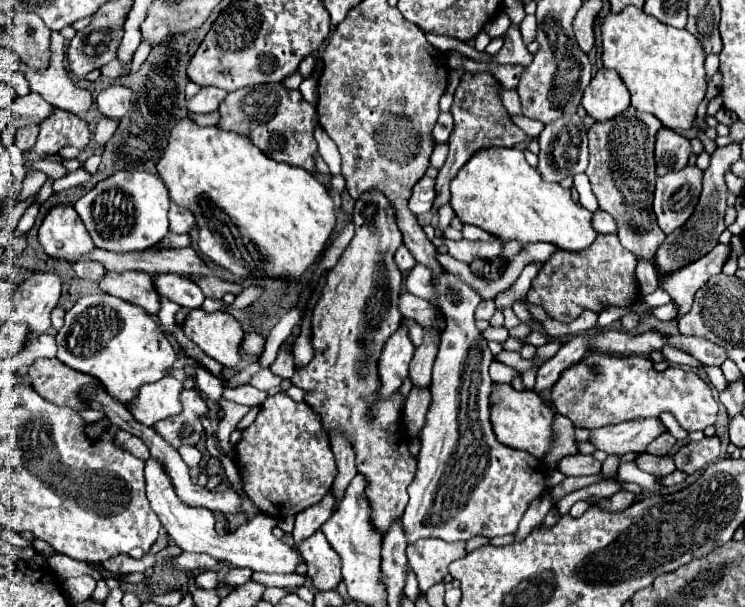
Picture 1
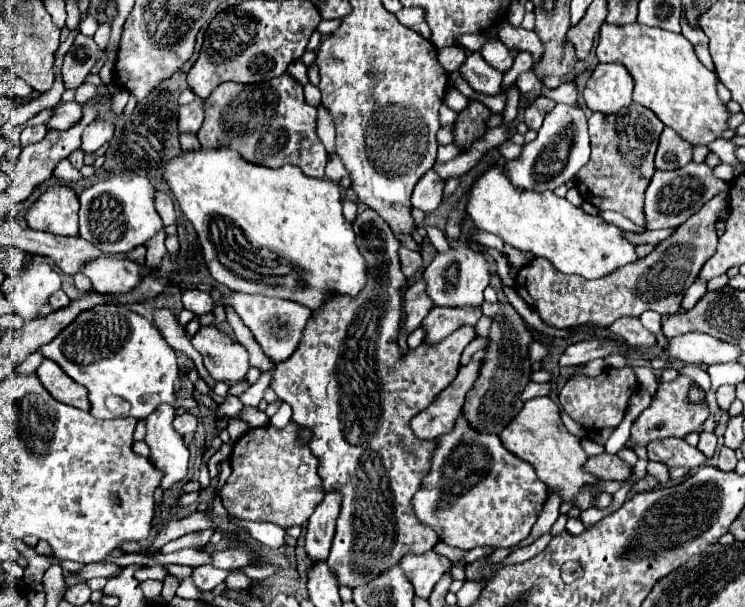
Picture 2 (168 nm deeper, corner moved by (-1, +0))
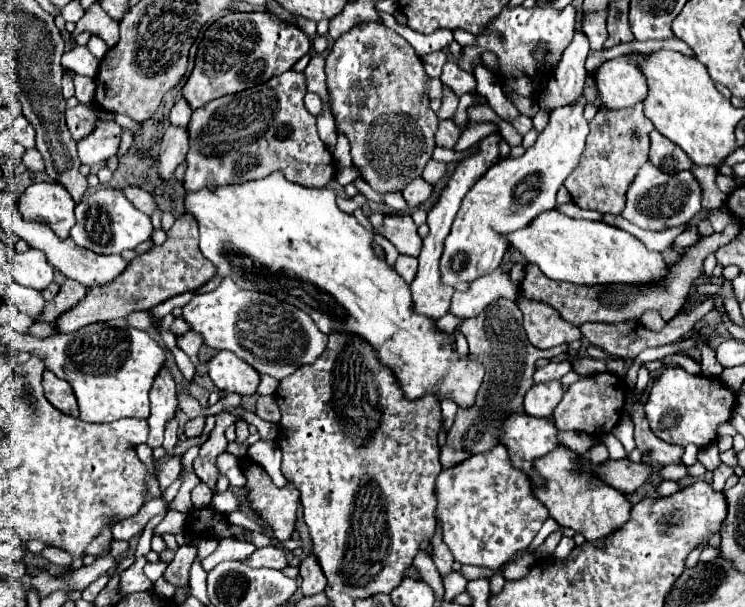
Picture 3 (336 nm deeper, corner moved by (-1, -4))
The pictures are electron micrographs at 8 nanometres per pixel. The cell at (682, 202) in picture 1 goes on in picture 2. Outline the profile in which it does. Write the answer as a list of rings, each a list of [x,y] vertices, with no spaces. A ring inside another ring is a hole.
[[[690,162],[688,166],[672,170],[672,172],[656,170],[654,176],[650,178],[650,184],[648,184],[646,196],[644,196],[644,220],[646,220],[646,228],[648,230],[678,228],[692,214],[696,214],[712,196],[716,196],[720,192],[728,192],[728,186],[726,186],[726,182],[718,180],[712,174],[712,168],[708,164]]]

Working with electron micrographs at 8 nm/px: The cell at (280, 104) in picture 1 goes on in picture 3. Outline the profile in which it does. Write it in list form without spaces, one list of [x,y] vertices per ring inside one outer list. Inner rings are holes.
[[[288,70],[286,74],[274,76],[260,86],[248,88],[238,94],[226,94],[194,110],[192,120],[188,124],[190,152],[186,156],[188,170],[184,176],[184,188],[200,190],[204,186],[214,188],[224,184],[238,184],[238,182],[264,178],[276,170],[284,172],[284,176],[290,182],[298,182],[302,186],[310,186],[310,188],[326,186],[334,178],[336,166],[334,166],[332,154],[326,150],[324,142],[318,138],[316,118],[304,108],[304,102],[302,102],[304,94],[306,94],[304,74]]]

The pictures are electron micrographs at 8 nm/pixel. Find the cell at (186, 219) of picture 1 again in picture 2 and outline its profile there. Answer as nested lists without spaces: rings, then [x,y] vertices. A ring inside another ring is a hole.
[[[156,192],[156,194],[154,194],[154,208],[158,210],[164,226],[176,222],[176,212],[174,212],[174,206],[172,206],[172,200],[170,200],[168,194]]]

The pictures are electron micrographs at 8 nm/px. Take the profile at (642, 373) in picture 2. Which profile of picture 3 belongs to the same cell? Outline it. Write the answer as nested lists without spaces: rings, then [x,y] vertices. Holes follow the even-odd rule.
[[[496,268],[488,276],[482,276],[474,284],[470,284],[470,288],[466,292],[456,290],[448,312],[454,314],[456,318],[460,318],[460,322],[462,322],[466,318],[478,316],[490,302],[494,302],[500,296],[516,302],[518,291],[518,286],[514,286],[510,282],[508,274],[504,274],[500,268]]]

